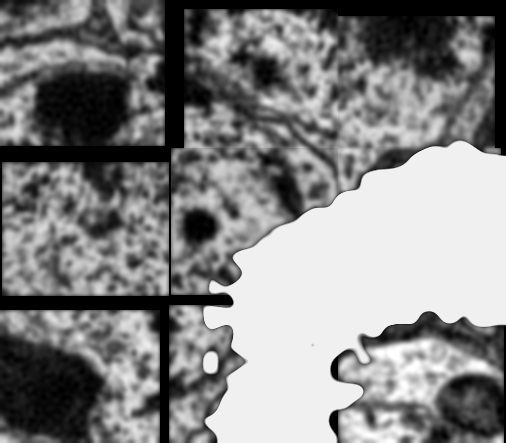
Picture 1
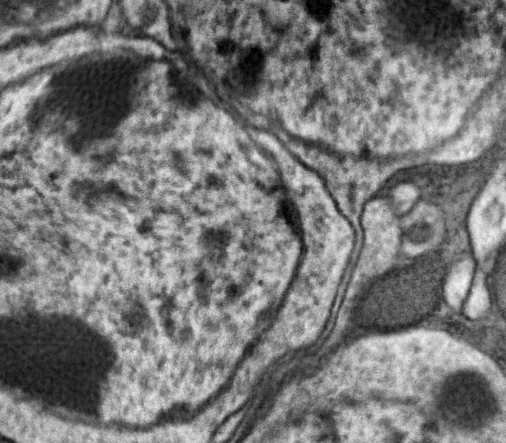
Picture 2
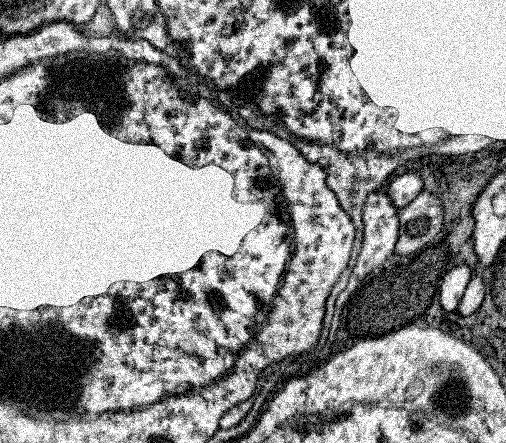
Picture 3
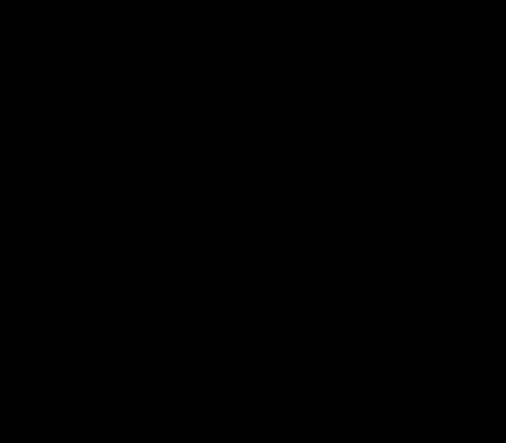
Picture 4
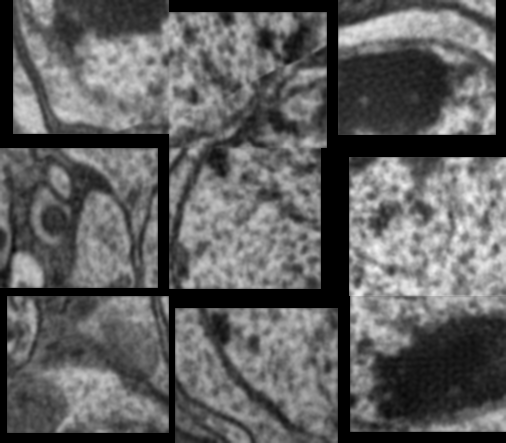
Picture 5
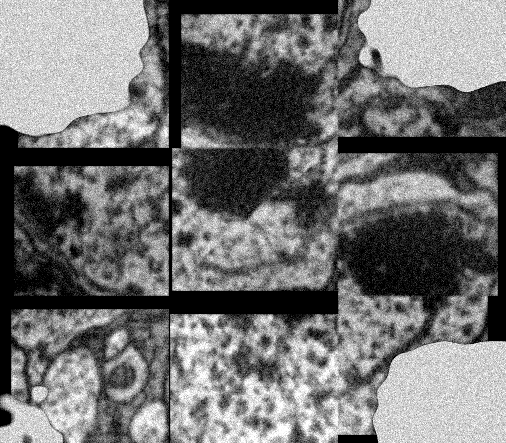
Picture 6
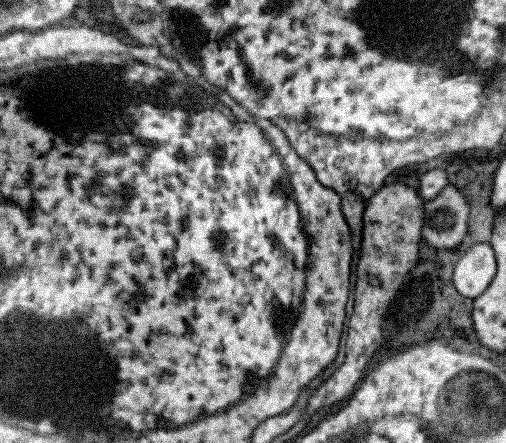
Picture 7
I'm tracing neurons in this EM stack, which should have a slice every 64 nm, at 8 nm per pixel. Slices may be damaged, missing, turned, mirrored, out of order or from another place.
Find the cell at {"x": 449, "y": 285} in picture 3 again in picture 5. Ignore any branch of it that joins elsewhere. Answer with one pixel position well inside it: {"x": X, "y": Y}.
{"x": 25, "y": 275}

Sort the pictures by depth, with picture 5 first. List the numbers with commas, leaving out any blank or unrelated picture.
5, 6, 7, 1, 2, 3

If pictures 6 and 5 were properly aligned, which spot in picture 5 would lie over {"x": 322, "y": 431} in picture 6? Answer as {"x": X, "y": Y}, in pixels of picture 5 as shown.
{"x": 301, "y": 252}

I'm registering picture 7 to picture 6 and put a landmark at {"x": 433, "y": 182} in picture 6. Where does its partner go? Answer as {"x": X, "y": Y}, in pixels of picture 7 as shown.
{"x": 102, "y": 38}

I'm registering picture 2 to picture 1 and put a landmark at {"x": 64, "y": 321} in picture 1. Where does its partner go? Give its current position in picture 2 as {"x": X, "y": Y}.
{"x": 88, "y": 290}

